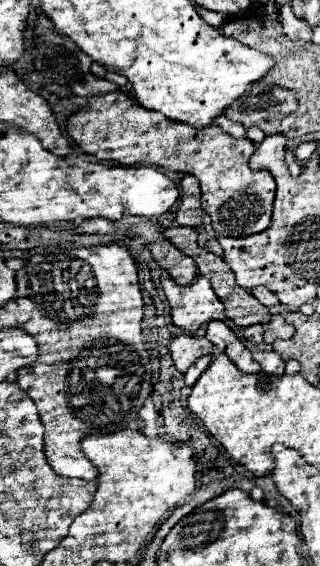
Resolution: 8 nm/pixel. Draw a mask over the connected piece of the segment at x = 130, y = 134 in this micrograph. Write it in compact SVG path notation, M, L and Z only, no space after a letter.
M117 90L101 96L89 98L89 106L73 114L67 122L67 134L71 140L85 152L95 156L97 160L117 162L121 166L161 166L173 172L193 174L201 182L201 204L203 210L211 216L213 230L219 236L251 236L265 232L271 224L271 212L273 212L273 200L275 200L275 180L269 172L253 172L249 168L249 158L255 152L255 144L249 138L233 138L227 132L223 132L219 126L209 126L205 130L191 128L189 124L179 124L173 120L167 120L167 116L159 116L159 112L151 112L143 106L139 106L129 94Z

